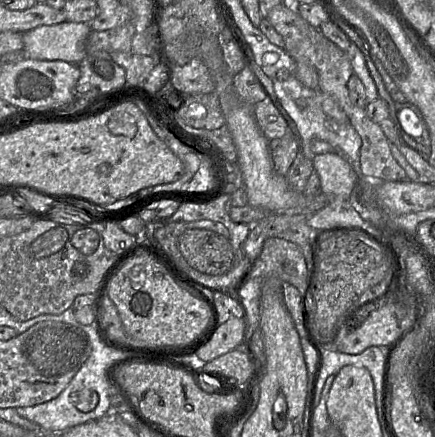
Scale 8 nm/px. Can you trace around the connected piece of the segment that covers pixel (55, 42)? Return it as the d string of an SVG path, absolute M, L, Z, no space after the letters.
M65 21L23 33L25 58L79 64L86 55L89 24Z

